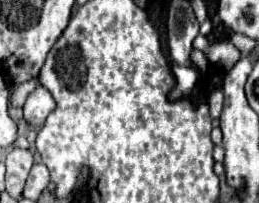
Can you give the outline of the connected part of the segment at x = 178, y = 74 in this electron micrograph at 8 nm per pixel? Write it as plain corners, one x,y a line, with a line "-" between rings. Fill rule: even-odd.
174,63
171,64
171,69
176,83
170,93
170,99
188,97
198,80
198,72
192,67
179,66

